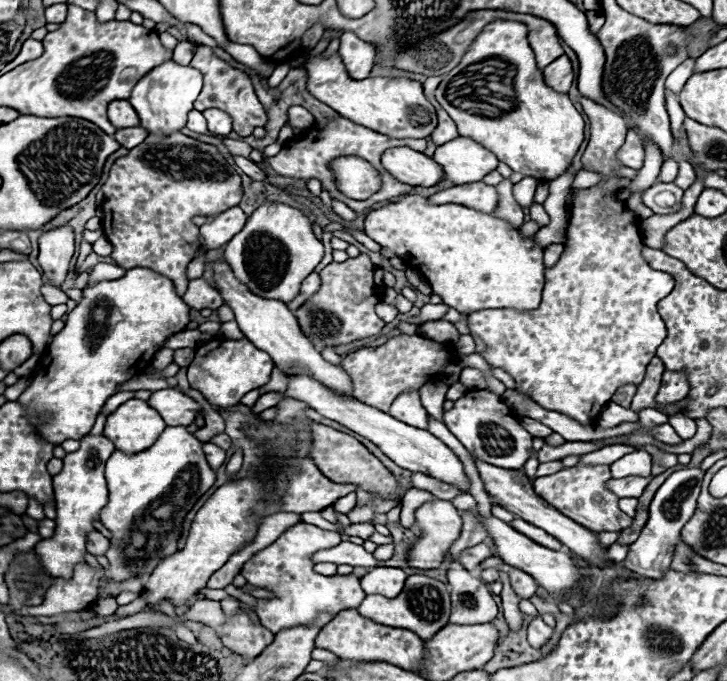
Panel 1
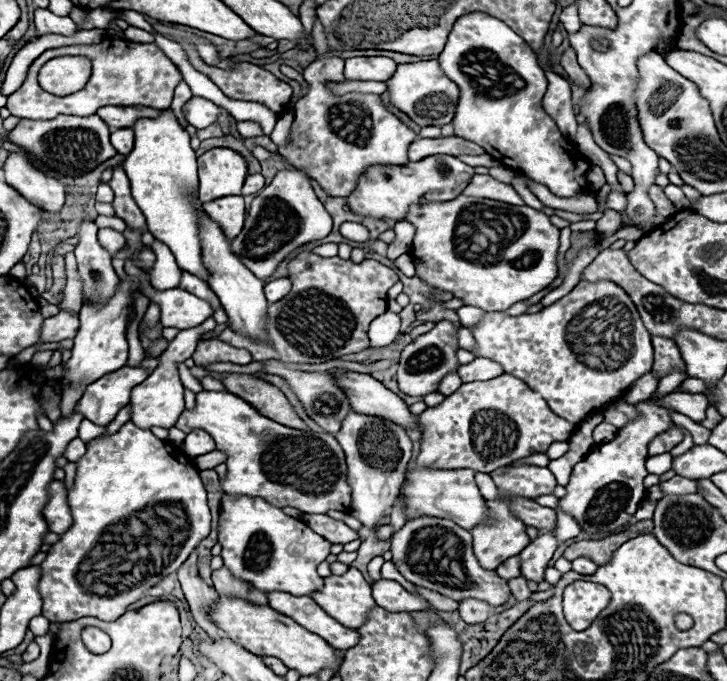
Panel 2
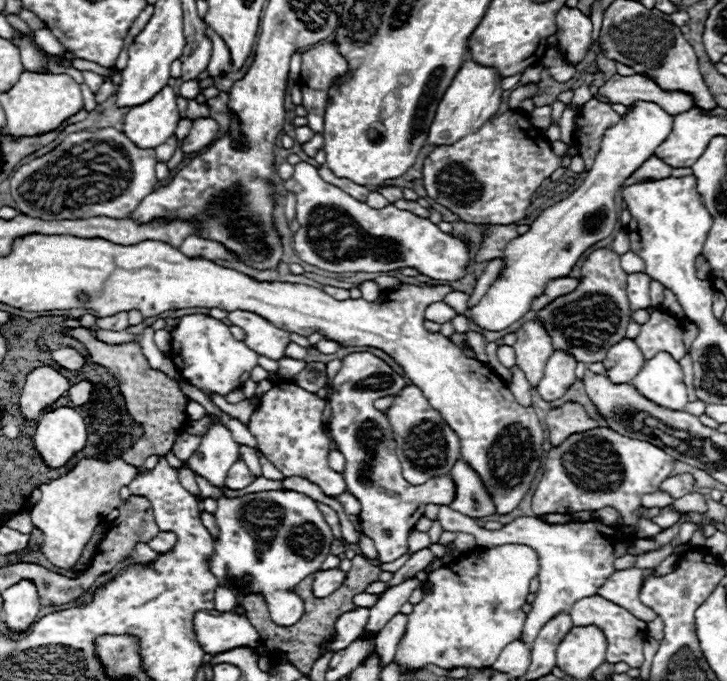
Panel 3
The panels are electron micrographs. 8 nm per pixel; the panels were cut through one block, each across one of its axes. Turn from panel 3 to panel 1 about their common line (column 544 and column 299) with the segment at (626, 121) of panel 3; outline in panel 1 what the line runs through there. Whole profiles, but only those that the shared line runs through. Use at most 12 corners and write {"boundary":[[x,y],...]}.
{"boundary":[[266,202],[224,256],[254,294],[290,302],[324,246]]}

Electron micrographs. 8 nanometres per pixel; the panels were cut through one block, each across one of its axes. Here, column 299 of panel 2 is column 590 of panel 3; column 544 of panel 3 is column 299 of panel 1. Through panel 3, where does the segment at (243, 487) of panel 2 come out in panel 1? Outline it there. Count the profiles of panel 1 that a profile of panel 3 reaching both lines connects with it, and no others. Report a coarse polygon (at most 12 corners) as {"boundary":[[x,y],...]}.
{"boundary":[[310,458],[288,480],[284,512],[320,512],[354,492],[326,478]]}

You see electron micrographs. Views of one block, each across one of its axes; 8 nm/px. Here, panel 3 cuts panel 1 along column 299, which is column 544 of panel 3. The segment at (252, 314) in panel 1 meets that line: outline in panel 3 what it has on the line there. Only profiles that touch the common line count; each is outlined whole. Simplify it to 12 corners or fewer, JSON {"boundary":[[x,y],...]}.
{"boundary":[[540,320],[516,330],[516,366],[532,386],[554,354]]}

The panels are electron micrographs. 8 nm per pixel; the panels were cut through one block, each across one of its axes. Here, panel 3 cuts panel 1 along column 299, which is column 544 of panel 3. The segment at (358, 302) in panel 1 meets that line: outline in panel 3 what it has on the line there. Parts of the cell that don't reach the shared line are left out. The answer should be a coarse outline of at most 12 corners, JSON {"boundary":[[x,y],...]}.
{"boundary":[[594,250],[580,286],[538,312],[578,362],[624,338],[626,272]]}

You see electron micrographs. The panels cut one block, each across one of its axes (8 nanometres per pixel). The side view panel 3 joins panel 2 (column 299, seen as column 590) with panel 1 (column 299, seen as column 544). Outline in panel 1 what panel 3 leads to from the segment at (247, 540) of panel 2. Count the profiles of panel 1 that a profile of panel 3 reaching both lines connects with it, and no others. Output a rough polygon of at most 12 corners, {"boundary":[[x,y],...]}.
{"boundary":[[298,522],[242,566],[274,594],[256,614],[276,634],[358,608],[353,574],[320,576],[312,554],[342,538]]}

